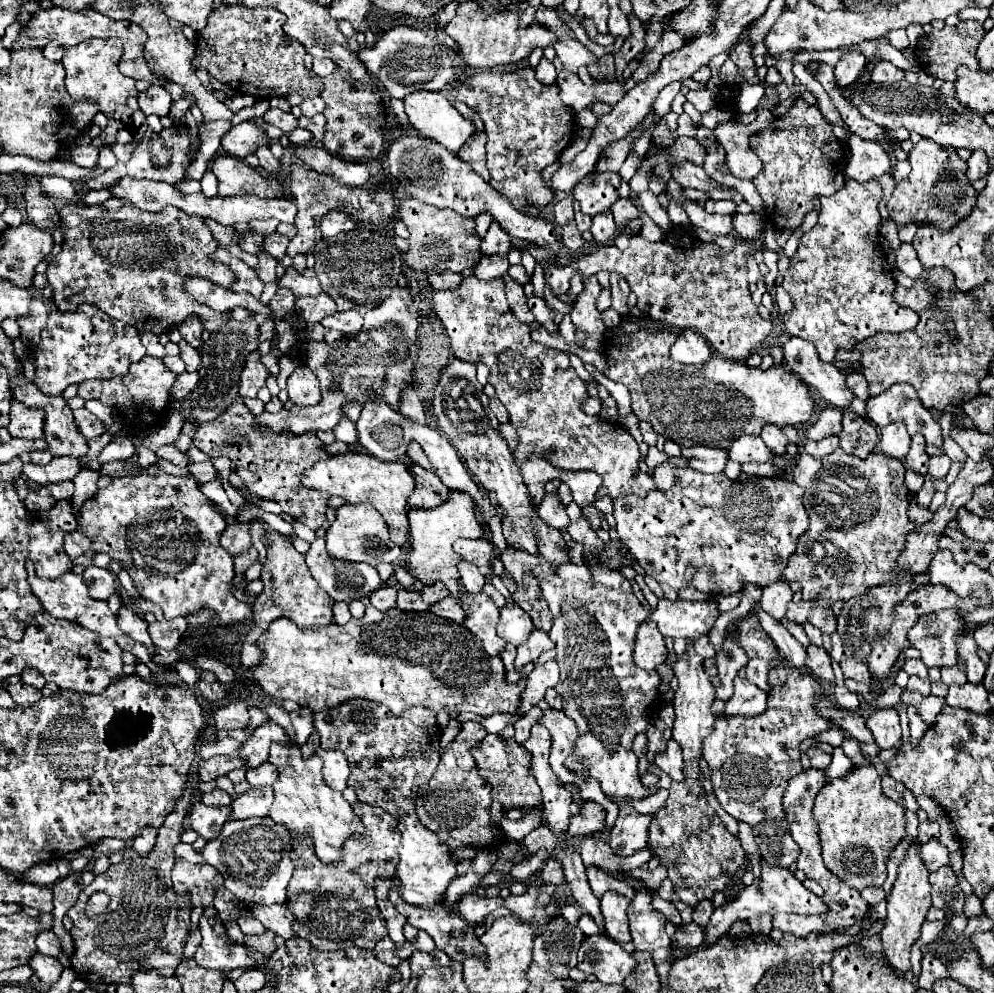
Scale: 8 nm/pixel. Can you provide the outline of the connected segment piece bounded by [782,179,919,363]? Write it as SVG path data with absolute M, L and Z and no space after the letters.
M850 179L834 195L820 197L822 209L820 209L818 223L800 237L796 255L790 259L790 267L784 273L782 287L788 291L794 305L792 311L784 315L784 327L790 335L812 341L820 355L820 361L824 363L834 363L834 355L838 347L854 347L856 343L874 335L876 331L904 333L913 330L918 324L917 313L896 305L892 297L896 281L880 247L880 221L882 221L878 213L880 199L882 199L882 187L876 179L870 179L866 183L858 183Z

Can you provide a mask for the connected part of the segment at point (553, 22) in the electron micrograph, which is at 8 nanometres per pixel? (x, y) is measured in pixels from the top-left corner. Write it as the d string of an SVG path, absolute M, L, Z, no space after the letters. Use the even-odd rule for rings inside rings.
M540 7L540 9L536 11L536 21L548 25L550 31L556 33L556 42L553 44L553 47L567 71L576 73L580 67L588 67L588 65L594 65L594 63L598 61L596 55L592 55L592 53L576 39L574 31L556 15L554 9L544 9L544 7Z

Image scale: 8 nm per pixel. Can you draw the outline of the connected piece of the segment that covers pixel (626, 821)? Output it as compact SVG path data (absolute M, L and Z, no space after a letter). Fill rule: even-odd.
M630 809L618 815L614 829L610 831L610 847L618 855L634 855L638 849L648 847L648 825L654 815L642 815Z

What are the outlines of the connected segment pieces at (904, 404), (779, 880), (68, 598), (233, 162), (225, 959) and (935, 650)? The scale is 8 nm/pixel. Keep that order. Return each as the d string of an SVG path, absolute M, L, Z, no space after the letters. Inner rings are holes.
M896 383L890 389L886 389L886 393L878 395L878 397L870 397L866 401L866 411L868 411L868 419L874 421L878 427L886 427L892 421L900 421L906 425L908 435L914 437L916 433L922 433L926 439L926 451L928 455L938 455L942 453L942 433L940 433L940 425L932 419L932 415L928 413L928 409L924 409L924 405L920 403L916 391L912 385L908 383Z
M766 861L760 863L762 867L762 873L758 879L754 879L752 885L748 885L740 895L738 899L732 899L728 901L728 905L724 907L718 907L716 913L712 915L710 923L706 925L706 941L702 945L710 945L714 941L718 941L726 931L728 927L742 919L742 921L748 921L752 915L762 915L762 913L778 913L778 911L786 911L786 913L798 913L798 915L820 915L820 913L826 913L826 905L824 901L814 895L812 891L808 891L798 879L794 873L790 873L788 869L784 867L776 867L776 865L768 865Z
M30 561L26 563L26 569L28 569L28 581L30 581L30 585L32 585L34 595L40 599L40 603L44 605L44 609L46 609L52 617L64 617L64 619L74 621L74 623L78 623L78 625L82 625L82 627L94 631L94 633L100 633L100 637L112 637L112 639L116 639L116 643L122 647L122 651L134 653L134 657L136 657L138 661L142 661L144 665L150 667L152 679L154 679L156 683L166 683L166 679L170 677L170 671L172 671L172 669L166 667L166 665L154 663L154 661L152 661L152 655L154 655L154 653L148 653L148 647L144 647L142 643L130 639L130 637L118 627L116 617L114 617L114 613L112 613L110 607L108 607L108 601L96 601L96 599L92 599L92 597L88 595L86 583L82 581L82 575L76 575L76 573L70 571L70 573L64 573L62 577L58 577L58 579L36 579L36 577L34 577L34 565L32 565Z
M228 155L216 157L212 161L212 173L218 179L218 195L220 197L286 197L286 185L282 179L274 179L268 175L260 175L254 167L244 163L242 159L234 159Z
M200 919L202 943L194 955L196 963L204 969L232 971L236 967L254 967L242 945L232 945L220 919Z
M944 609L932 615L924 615L908 631L908 641L920 651L922 663L930 667L952 667L956 665L956 643L954 637L966 629L956 609Z

